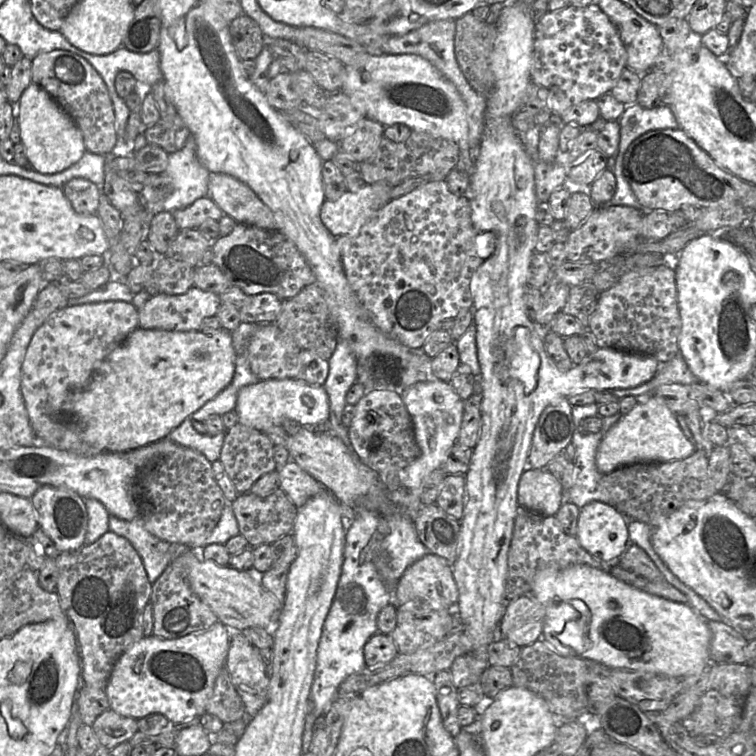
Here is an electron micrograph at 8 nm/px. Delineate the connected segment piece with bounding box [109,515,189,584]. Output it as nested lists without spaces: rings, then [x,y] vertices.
[[[109,515],[109,531],[127,539],[143,562],[148,580],[153,584],[176,556],[188,548],[163,541],[143,526],[140,516],[126,521]]]

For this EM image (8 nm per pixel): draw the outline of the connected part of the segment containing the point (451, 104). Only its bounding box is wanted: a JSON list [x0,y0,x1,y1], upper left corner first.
[341,53,474,182]

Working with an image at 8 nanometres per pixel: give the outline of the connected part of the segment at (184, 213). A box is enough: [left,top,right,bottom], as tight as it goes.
[172,197,224,229]

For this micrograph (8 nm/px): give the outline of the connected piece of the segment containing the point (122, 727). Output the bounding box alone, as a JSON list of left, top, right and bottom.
[91,709,138,750]

